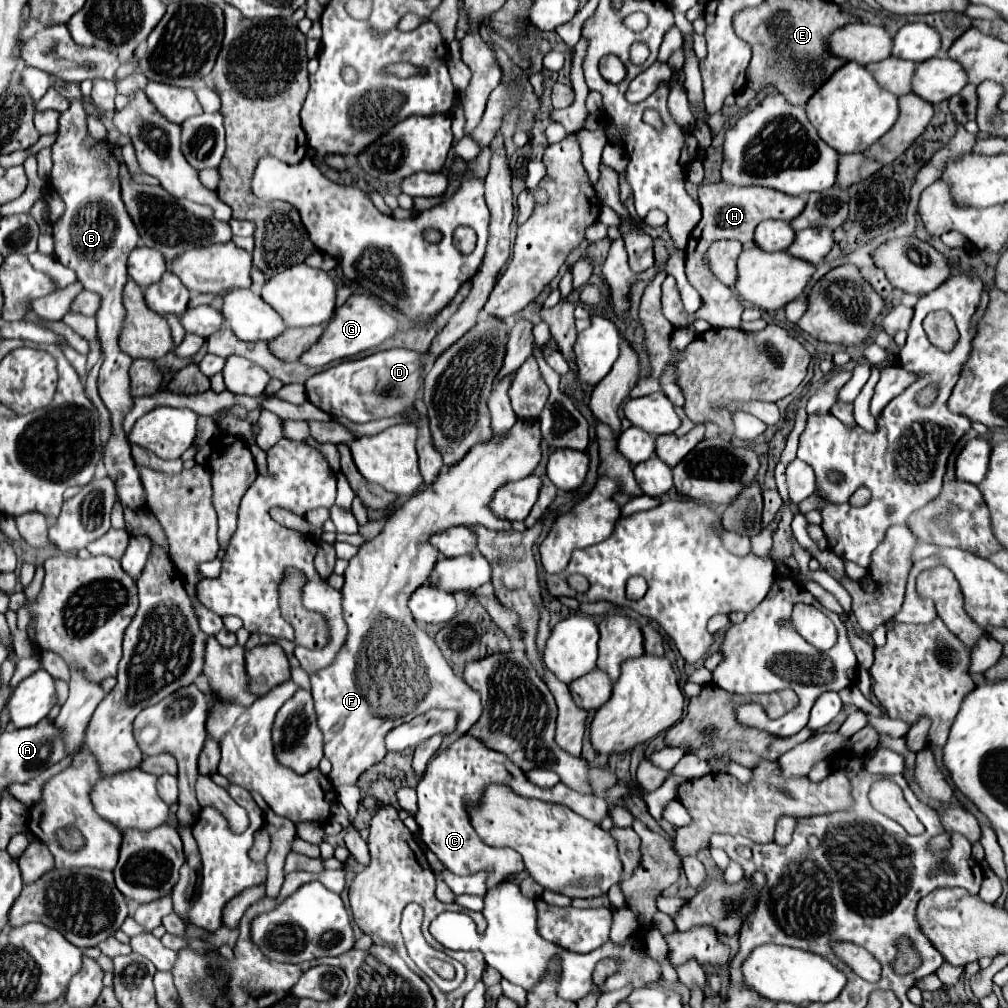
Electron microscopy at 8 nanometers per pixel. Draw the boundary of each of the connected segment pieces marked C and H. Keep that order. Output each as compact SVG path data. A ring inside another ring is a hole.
M471 734L457 738L447 750L439 752L429 762L425 776L417 786L419 812L417 812L415 820L421 828L423 842L427 844L427 848L433 850L437 854L437 858L453 874L469 876L469 874L477 874L477 872L487 872L487 890L491 890L491 886L497 886L499 882L507 880L511 874L519 874L523 870L523 860L519 858L519 854L515 854L515 850L491 848L481 842L481 838L477 836L477 832L473 830L473 826L469 822L467 810L463 808L463 802L467 802L469 796L479 796L481 790L493 782L507 784L525 798L539 798L539 800L569 806L577 814L581 814L597 824L607 814L607 802L603 798L599 798L595 794L579 794L579 792L571 790L569 786L565 786L563 782L555 784L553 788L539 788L505 754L491 750L479 738L475 738Z
M723 182L701 184L699 186L699 204L703 208L703 218L689 236L689 244L687 244L687 250L685 250L685 272L687 272L687 280L691 282L691 286L697 288L697 292L703 296L703 306L695 314L687 314L683 310L675 280L665 278L665 282L663 282L663 314L669 318L669 322L673 326L683 326L683 324L689 324L697 318L703 318L715 328L739 328L743 304L707 268L707 264L705 264L707 248L717 240L739 240L741 244L751 244L753 232L755 232L759 222L771 220L771 218L791 222L795 216L799 216L803 212L805 202L807 202L805 196L789 196L789 194L783 194L783 192L777 192L777 190L771 190L771 188L761 188L761 186L737 188L737 186L727 186Z

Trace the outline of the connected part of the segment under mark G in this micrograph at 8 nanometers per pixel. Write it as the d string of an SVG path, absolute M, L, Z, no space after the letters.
M353 294L343 306L335 310L331 322L327 324L327 330L323 330L323 338L319 338L319 342L315 342L311 350L305 350L299 362L309 368L321 368L321 366L331 364L333 360L351 358L351 356L357 356L359 352L379 346L383 340L391 338L395 330L397 330L395 318L391 318L391 314L379 308L377 298L367 296L367 294Z

